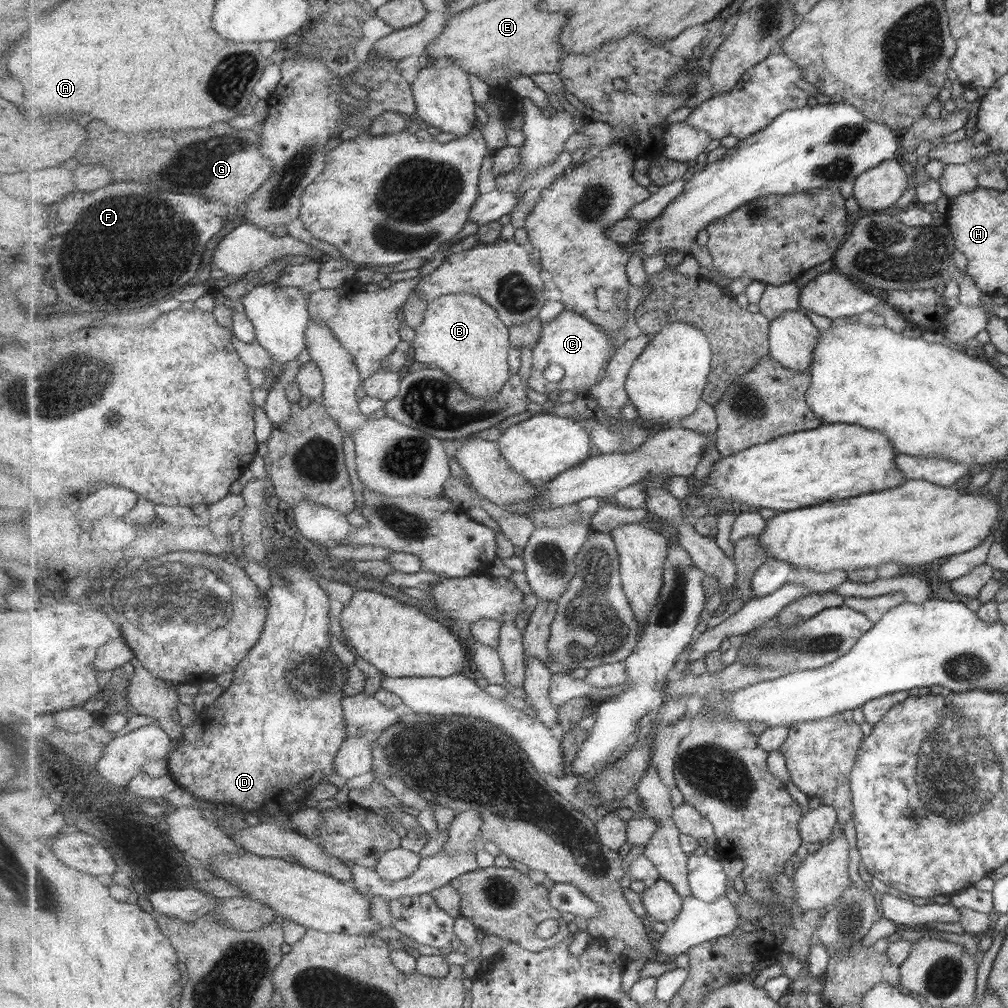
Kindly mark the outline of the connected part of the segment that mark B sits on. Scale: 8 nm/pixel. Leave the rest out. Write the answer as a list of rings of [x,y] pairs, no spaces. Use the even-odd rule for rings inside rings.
[[[474,294],[442,296],[428,303],[423,324],[415,330],[415,333],[416,337],[410,346],[411,361],[416,366],[423,367],[436,364],[437,369],[446,372],[451,380],[473,398],[490,400],[510,382],[512,374],[508,356],[513,346],[509,342],[509,328],[501,321],[497,310],[478,296]]]

